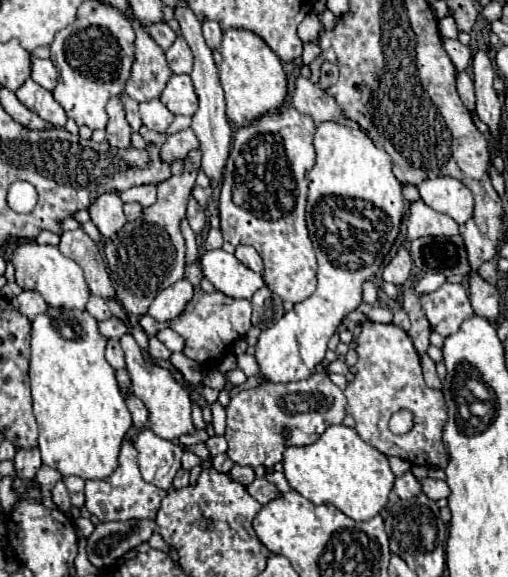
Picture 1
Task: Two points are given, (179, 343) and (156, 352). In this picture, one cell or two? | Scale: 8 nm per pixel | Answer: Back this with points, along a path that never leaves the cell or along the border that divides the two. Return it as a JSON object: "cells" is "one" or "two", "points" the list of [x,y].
{"cells":"two","points":[[156,336],[172,353]]}

